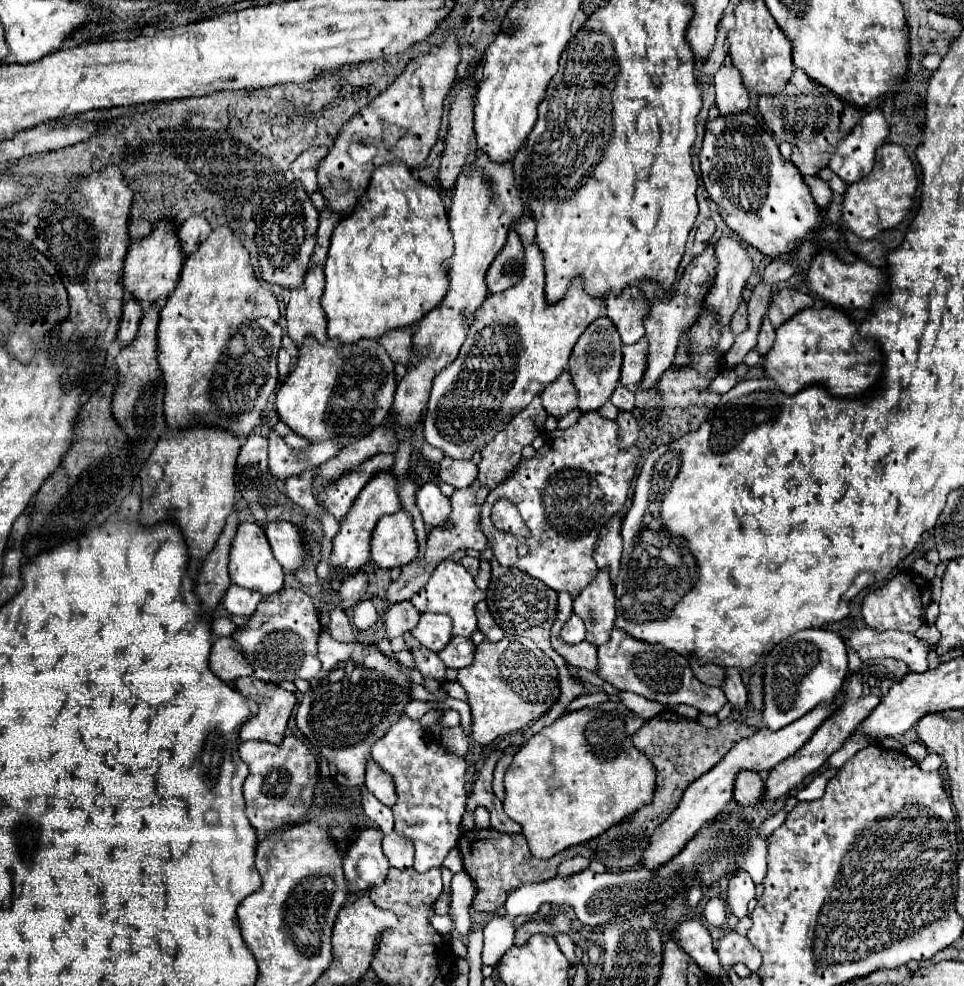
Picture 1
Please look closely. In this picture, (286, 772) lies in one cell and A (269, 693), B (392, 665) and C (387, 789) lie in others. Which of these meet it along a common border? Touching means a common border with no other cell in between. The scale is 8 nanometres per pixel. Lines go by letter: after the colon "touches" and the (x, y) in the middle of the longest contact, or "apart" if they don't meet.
A: touches (263, 741)
B: touches (309, 746)
C: apart

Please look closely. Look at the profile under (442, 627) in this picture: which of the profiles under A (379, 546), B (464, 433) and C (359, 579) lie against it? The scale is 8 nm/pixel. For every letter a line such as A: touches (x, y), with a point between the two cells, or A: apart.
A: apart
B: apart
C: apart

